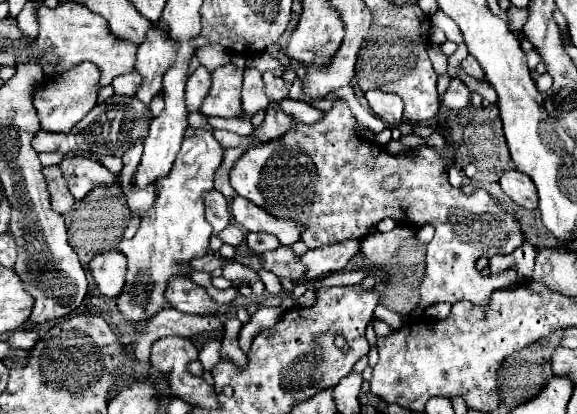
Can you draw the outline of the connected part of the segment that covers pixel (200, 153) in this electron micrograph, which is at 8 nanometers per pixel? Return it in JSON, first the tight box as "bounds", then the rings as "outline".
{"bounds":[116,128,222,326],"outline":[[[204,128],[196,130],[194,138],[182,142],[170,174],[154,184],[156,200],[144,214],[136,236],[130,240],[122,238],[122,242],[118,244],[118,250],[128,258],[128,272],[126,284],[116,298],[116,306],[128,324],[140,326],[160,310],[172,308],[164,298],[168,280],[174,276],[190,278],[194,270],[188,266],[188,262],[208,252],[212,226],[204,218],[202,192],[214,188],[214,172],[218,170],[220,162],[222,146],[214,140],[212,132]]]}

